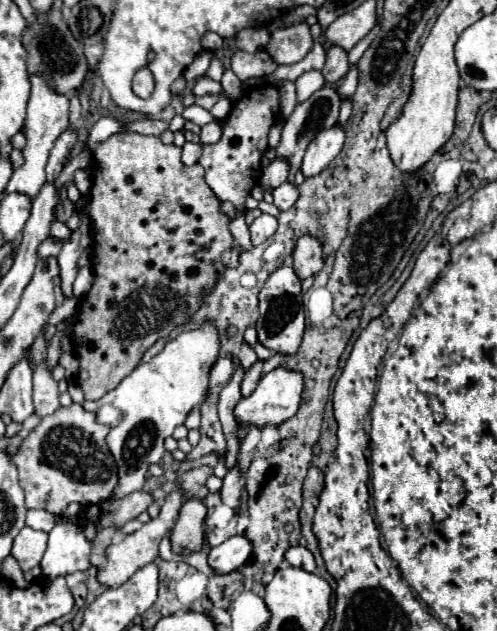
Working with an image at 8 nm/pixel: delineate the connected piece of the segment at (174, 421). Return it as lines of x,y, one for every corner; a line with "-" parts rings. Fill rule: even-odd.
212,323
202,329
186,331
176,339
168,341
166,347
148,363
140,363
120,385
108,391
102,399
116,405
122,411
122,421
110,429
106,443
116,461
118,485
110,499
122,499
134,491
140,491
146,481
146,471
152,463
158,463
166,449
164,439
184,423
190,409
198,407
206,399
208,373
218,357
220,335

